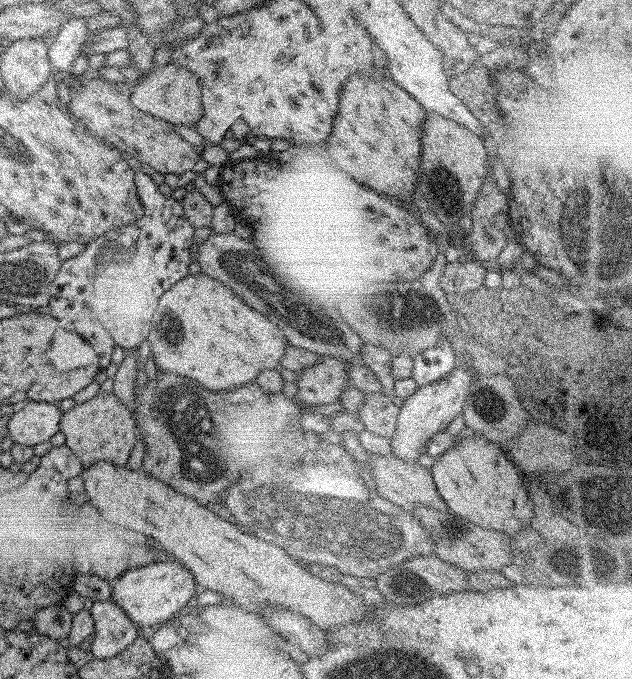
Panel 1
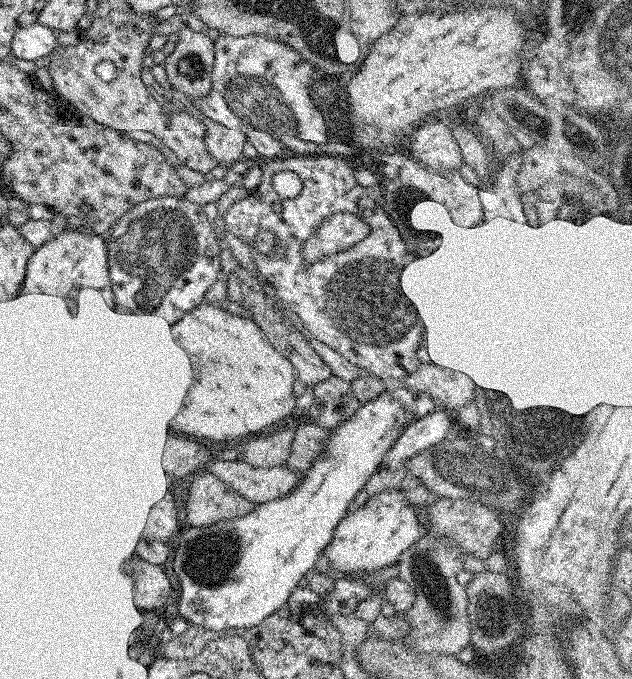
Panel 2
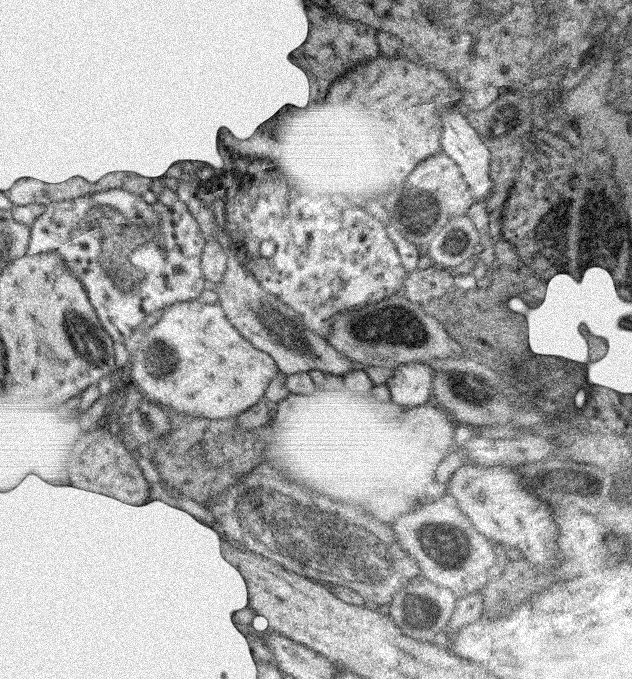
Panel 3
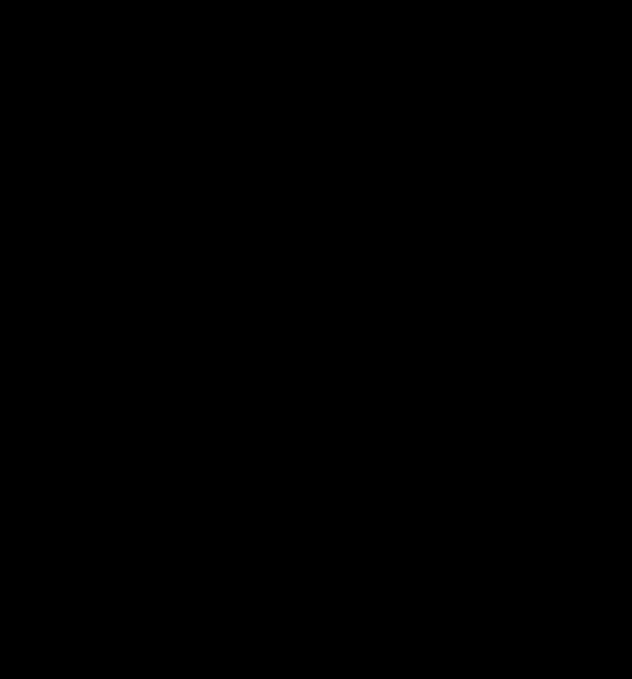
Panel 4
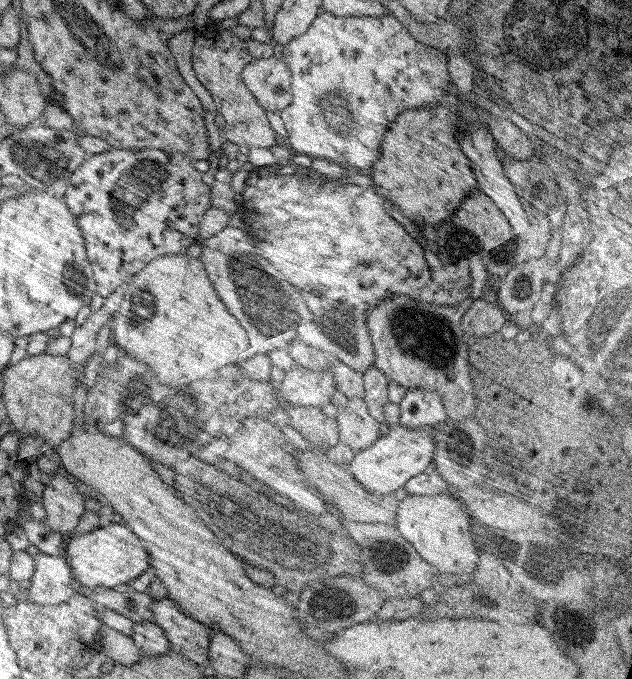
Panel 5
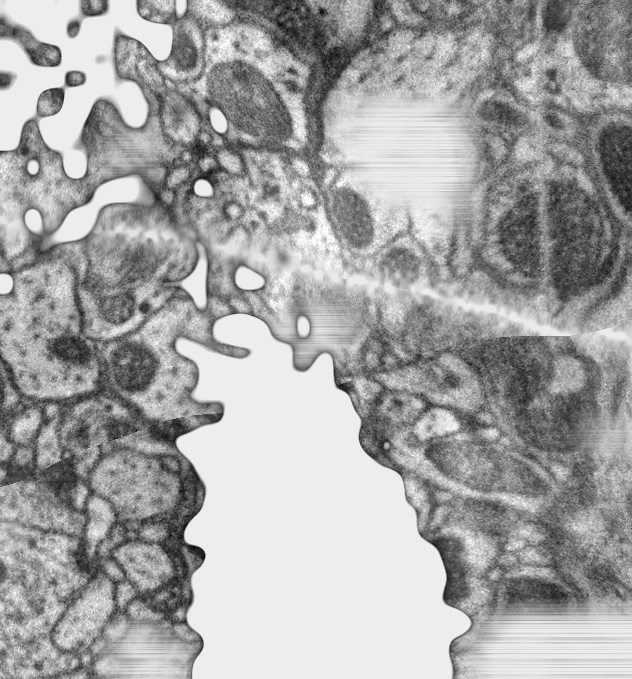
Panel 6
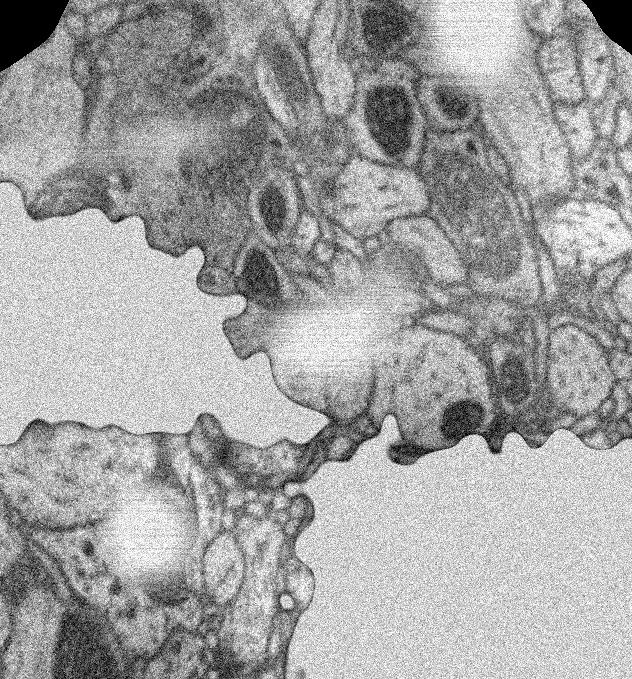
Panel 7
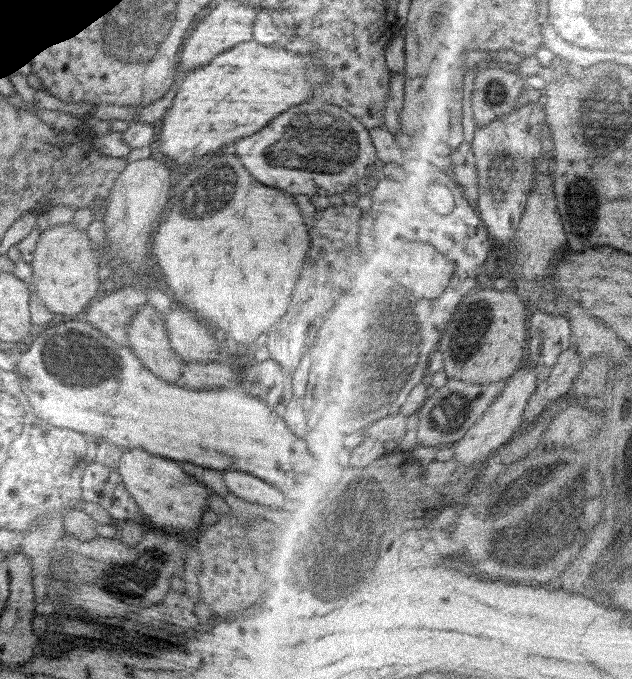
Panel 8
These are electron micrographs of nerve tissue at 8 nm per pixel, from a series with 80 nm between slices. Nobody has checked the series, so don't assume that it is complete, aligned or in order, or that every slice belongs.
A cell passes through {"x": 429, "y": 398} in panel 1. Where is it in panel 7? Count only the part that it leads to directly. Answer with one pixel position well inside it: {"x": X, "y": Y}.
{"x": 363, "y": 199}

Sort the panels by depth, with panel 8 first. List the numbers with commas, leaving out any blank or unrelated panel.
8, 2, 6, 7, 3, 5, 1

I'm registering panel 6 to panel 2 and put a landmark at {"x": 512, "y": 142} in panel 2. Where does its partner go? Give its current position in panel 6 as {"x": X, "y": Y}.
{"x": 494, "y": 144}

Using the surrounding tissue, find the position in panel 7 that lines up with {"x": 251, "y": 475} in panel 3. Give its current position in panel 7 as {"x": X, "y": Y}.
{"x": 476, "y": 282}

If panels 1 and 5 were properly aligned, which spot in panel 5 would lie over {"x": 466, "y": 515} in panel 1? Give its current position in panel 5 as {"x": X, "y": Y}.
{"x": 415, "y": 545}

